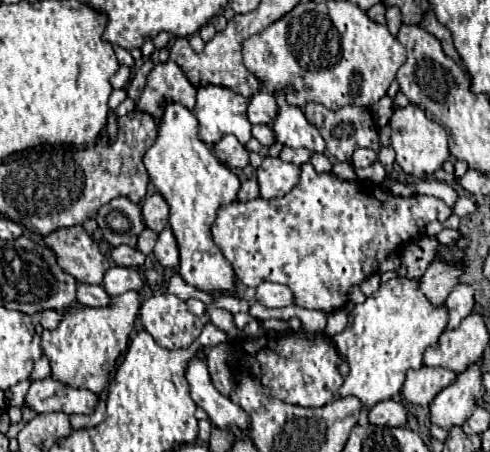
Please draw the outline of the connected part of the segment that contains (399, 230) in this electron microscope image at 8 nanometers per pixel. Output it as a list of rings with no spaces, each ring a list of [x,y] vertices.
[[[307,162],[301,170],[299,184],[279,200],[251,200],[223,206],[213,224],[213,240],[223,256],[231,262],[239,282],[257,288],[261,282],[279,282],[291,288],[295,304],[321,312],[335,312],[347,302],[347,292],[353,284],[377,272],[379,262],[399,250],[399,244],[419,236],[419,228],[431,220],[445,222],[453,210],[433,196],[399,198],[375,182],[341,182],[335,176],[317,174]]]

